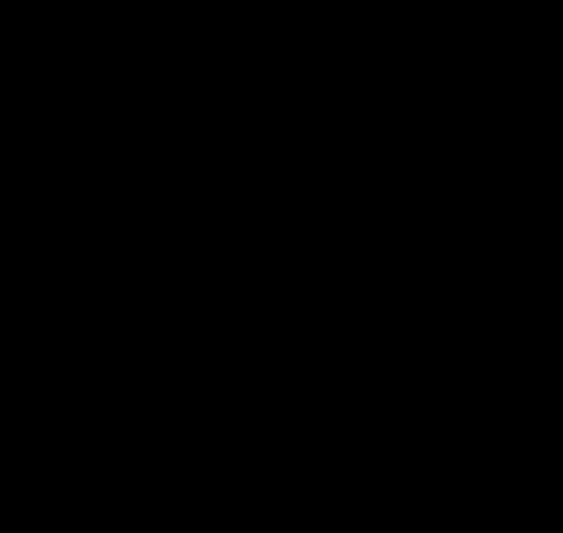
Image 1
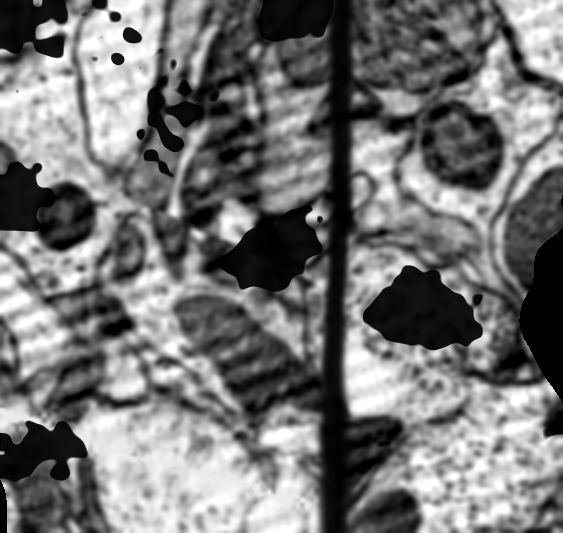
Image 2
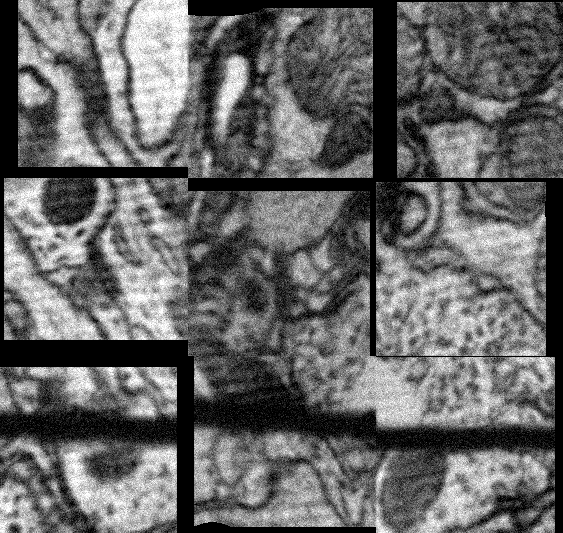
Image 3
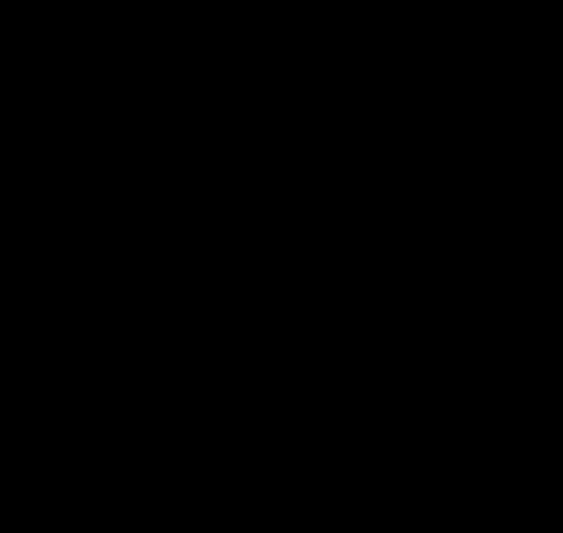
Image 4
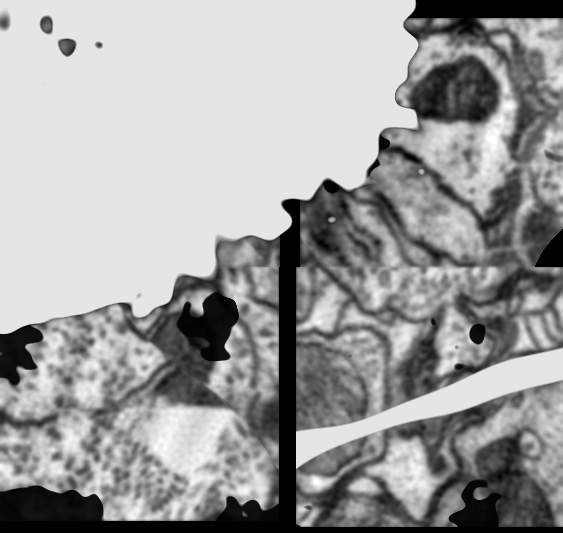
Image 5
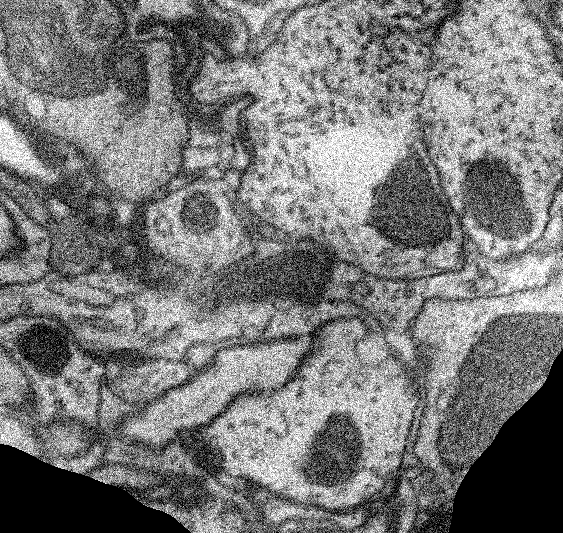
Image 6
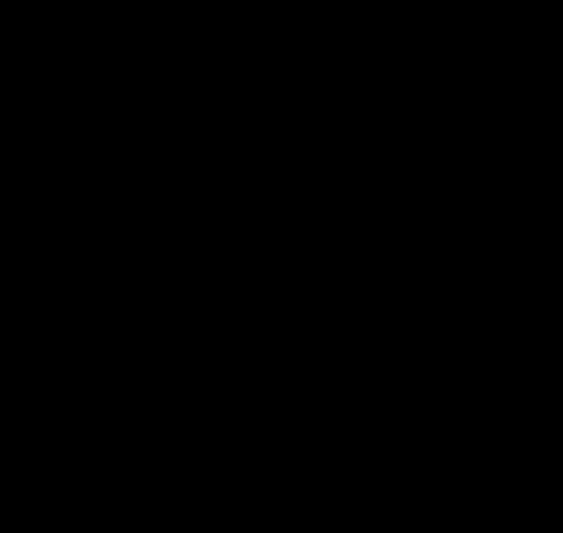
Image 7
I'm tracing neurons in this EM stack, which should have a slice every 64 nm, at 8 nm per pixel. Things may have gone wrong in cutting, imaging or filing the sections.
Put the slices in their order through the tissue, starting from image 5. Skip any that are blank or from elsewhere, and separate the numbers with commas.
5, 6, 3, 2

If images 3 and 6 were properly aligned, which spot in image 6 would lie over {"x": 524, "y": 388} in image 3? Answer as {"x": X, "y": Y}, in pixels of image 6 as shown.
{"x": 423, "y": 26}

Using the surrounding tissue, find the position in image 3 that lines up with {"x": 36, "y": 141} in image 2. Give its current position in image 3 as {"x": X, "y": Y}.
{"x": 82, "y": 133}

